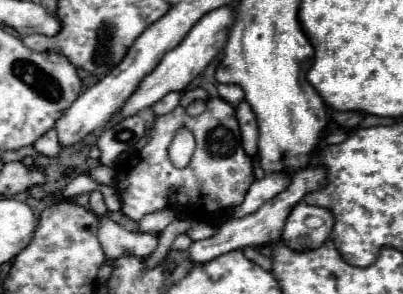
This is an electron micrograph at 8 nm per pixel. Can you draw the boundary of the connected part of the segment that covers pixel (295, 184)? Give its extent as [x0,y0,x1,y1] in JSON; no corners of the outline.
[188,167,322,263]

